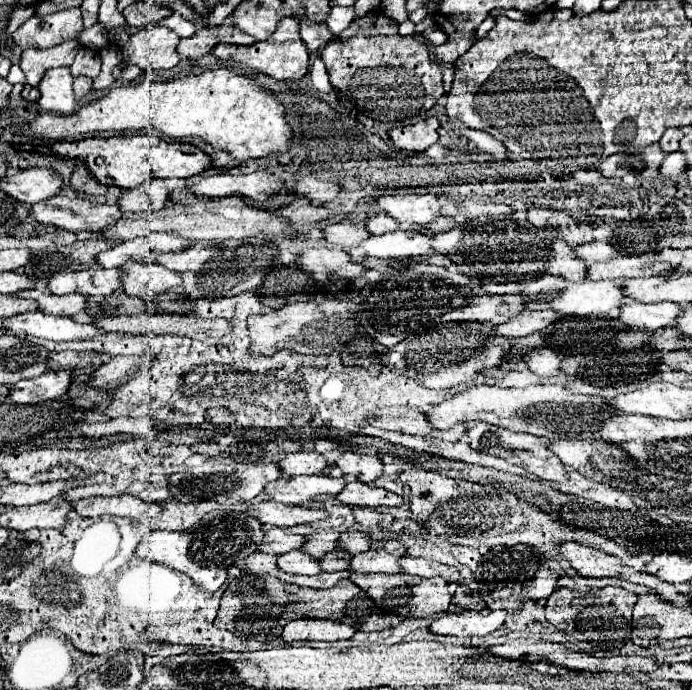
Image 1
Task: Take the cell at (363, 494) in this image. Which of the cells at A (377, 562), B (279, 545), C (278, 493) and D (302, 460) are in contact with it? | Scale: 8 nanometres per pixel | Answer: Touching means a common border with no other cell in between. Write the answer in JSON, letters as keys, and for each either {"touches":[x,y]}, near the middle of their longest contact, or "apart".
{"A":"apart","B":"apart","C":{"touches":[341,490]},"D":"apart"}

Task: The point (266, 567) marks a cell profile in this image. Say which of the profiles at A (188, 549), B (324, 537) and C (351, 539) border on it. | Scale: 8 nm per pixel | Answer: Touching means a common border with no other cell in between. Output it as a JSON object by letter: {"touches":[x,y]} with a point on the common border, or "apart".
{"A":{"touches":[250,555]},"B":"apart","C":"apart"}

